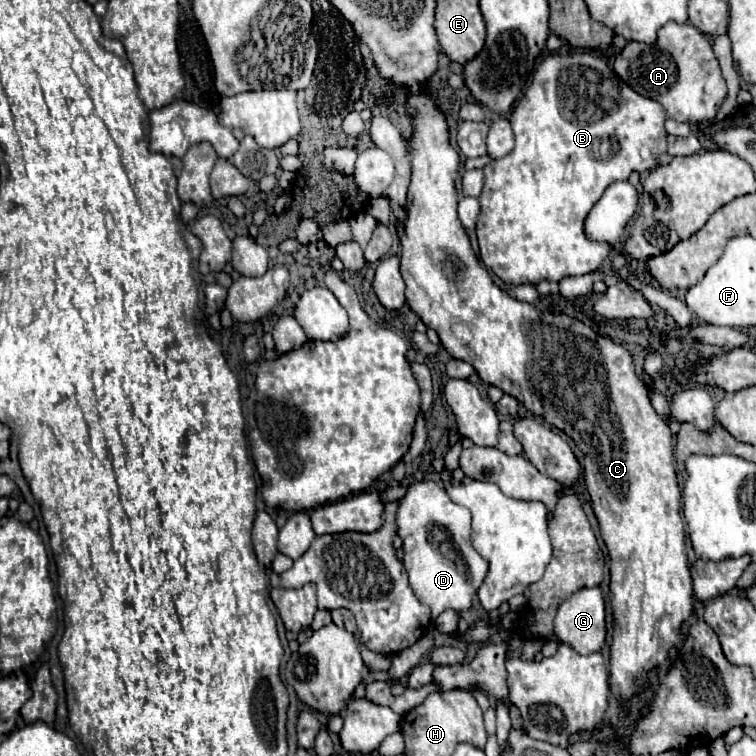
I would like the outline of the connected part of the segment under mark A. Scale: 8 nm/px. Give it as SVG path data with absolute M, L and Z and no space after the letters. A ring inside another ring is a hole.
M665 24L653 46L629 42L615 58L613 70L635 92L657 100L675 122L707 122L715 116L727 96L727 86L713 54L713 46L709 38L691 24Z

